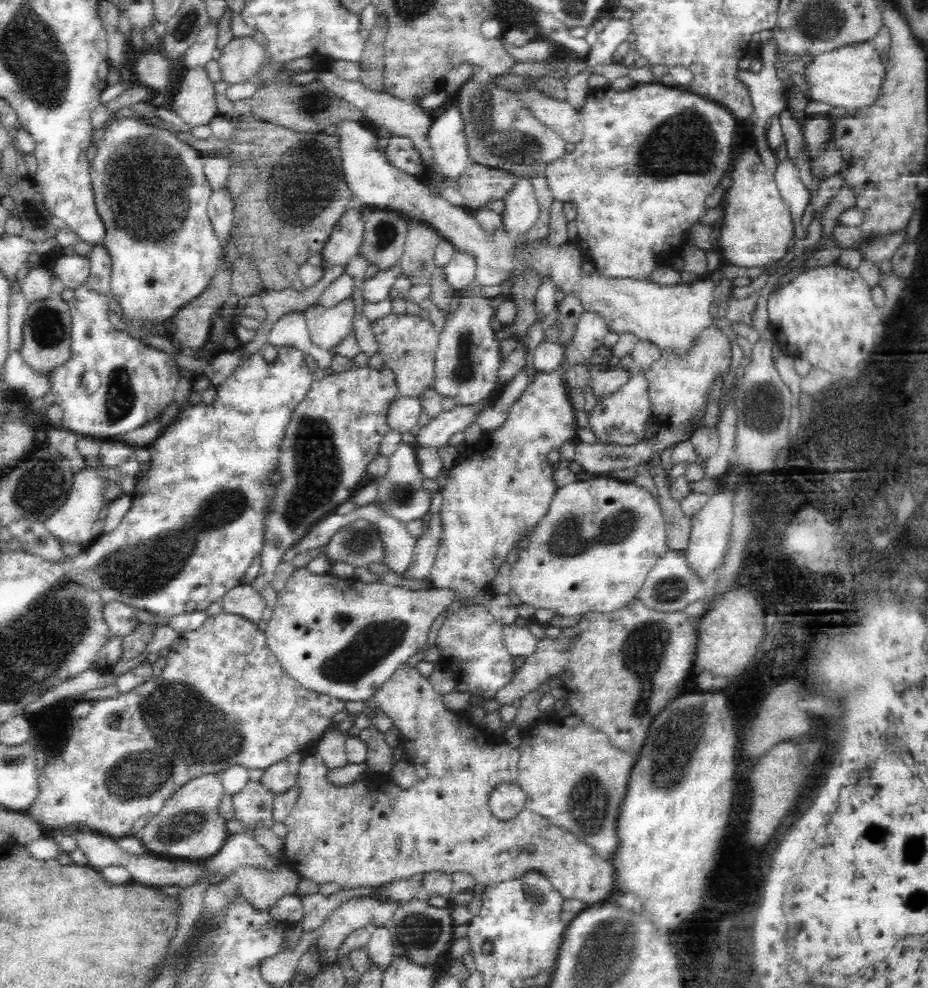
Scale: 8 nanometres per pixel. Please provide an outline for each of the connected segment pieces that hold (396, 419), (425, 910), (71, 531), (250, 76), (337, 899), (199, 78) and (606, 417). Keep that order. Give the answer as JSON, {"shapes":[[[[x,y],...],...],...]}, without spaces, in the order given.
{"shapes":[[[[396,395],[387,414],[389,430],[397,430],[400,433],[408,432],[416,426],[422,411],[421,400],[418,396],[412,398]]],[[[425,895],[397,904],[394,914],[390,916],[388,927],[393,942],[395,957],[405,957],[414,964],[437,966],[437,961],[445,951],[452,938],[452,917],[449,908],[436,908],[427,903]]],[[[92,464],[84,467],[82,472],[73,474],[73,484],[64,504],[50,516],[46,518],[45,527],[58,539],[70,544],[81,544],[87,547],[93,542],[95,536],[92,535],[92,526],[94,522],[103,516],[106,507],[110,501],[104,497],[104,481],[110,479],[115,482],[123,490],[124,498],[133,494],[137,480],[130,476],[120,476],[117,473],[116,467],[101,464],[99,470],[95,470]]],[[[234,37],[221,52],[218,59],[221,78],[228,85],[239,82],[254,82],[262,67],[273,58],[252,37]]],[[[359,886],[358,888],[341,888],[338,892],[329,895],[320,892],[299,895],[303,906],[303,917],[300,920],[302,929],[304,932],[308,932],[320,928],[324,924],[326,916],[330,916],[330,912],[334,912],[334,908],[338,908],[340,904],[344,904],[354,897],[368,897],[370,894],[375,896],[377,892],[376,887]]],[[[204,66],[184,69],[176,94],[170,96],[163,104],[174,110],[188,126],[204,126],[220,114],[216,107],[218,102],[214,97],[214,84]]],[[[631,372],[626,384],[596,402],[593,410],[588,413],[588,428],[604,443],[631,445],[642,441],[646,420],[652,417],[647,392],[646,375]]]]}

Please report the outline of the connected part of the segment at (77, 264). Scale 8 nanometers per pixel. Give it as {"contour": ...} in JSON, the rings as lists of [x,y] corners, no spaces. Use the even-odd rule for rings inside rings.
{"contour":[[[62,255],[52,266],[51,272],[65,288],[77,289],[82,286],[90,276],[91,263],[88,257]]]}

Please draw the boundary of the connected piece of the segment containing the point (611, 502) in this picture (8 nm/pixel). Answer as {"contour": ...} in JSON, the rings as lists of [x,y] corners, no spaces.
{"contour":[[[582,475],[576,481],[558,487],[554,497],[550,500],[550,506],[548,506],[546,514],[544,514],[542,520],[539,520],[538,524],[532,528],[528,539],[529,545],[525,549],[518,549],[517,560],[511,566],[509,576],[511,590],[514,590],[514,594],[518,594],[521,604],[535,606],[537,609],[548,608],[548,610],[559,613],[560,616],[576,617],[585,612],[614,612],[614,610],[618,610],[618,608],[630,604],[630,602],[638,596],[638,592],[642,590],[642,584],[644,584],[644,580],[646,580],[646,576],[652,566],[656,564],[661,554],[664,554],[670,549],[666,544],[665,520],[660,503],[658,504],[650,493],[641,491],[636,484],[627,483],[624,480],[606,475]]]}

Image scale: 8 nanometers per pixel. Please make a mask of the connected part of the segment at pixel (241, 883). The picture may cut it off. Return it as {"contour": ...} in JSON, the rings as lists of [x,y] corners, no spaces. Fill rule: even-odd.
{"contour":[[[288,865],[280,866],[280,868],[274,872],[264,870],[258,866],[238,866],[236,872],[227,875],[226,878],[238,885],[239,893],[245,896],[245,899],[248,900],[254,908],[258,910],[269,910],[282,896],[298,894],[297,888],[301,876]]]}

